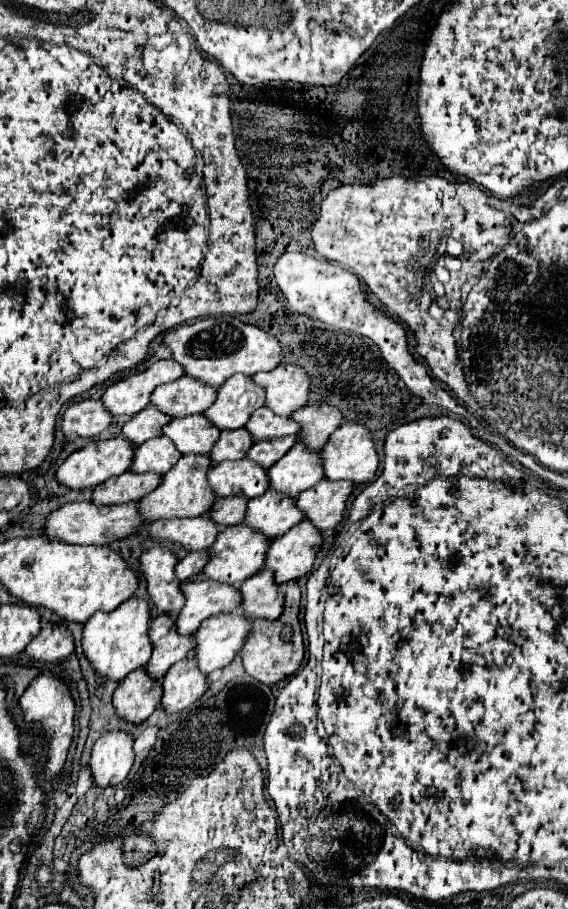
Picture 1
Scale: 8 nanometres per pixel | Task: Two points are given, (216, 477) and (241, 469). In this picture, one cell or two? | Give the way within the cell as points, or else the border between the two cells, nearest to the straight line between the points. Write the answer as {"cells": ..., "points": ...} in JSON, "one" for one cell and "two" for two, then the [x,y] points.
{"cells":"one","points":[[226,469]]}

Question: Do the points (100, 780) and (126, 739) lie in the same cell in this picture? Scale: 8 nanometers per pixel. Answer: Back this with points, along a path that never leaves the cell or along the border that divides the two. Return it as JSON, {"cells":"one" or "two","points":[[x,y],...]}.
{"cells":"one","points":[[111,750]]}

